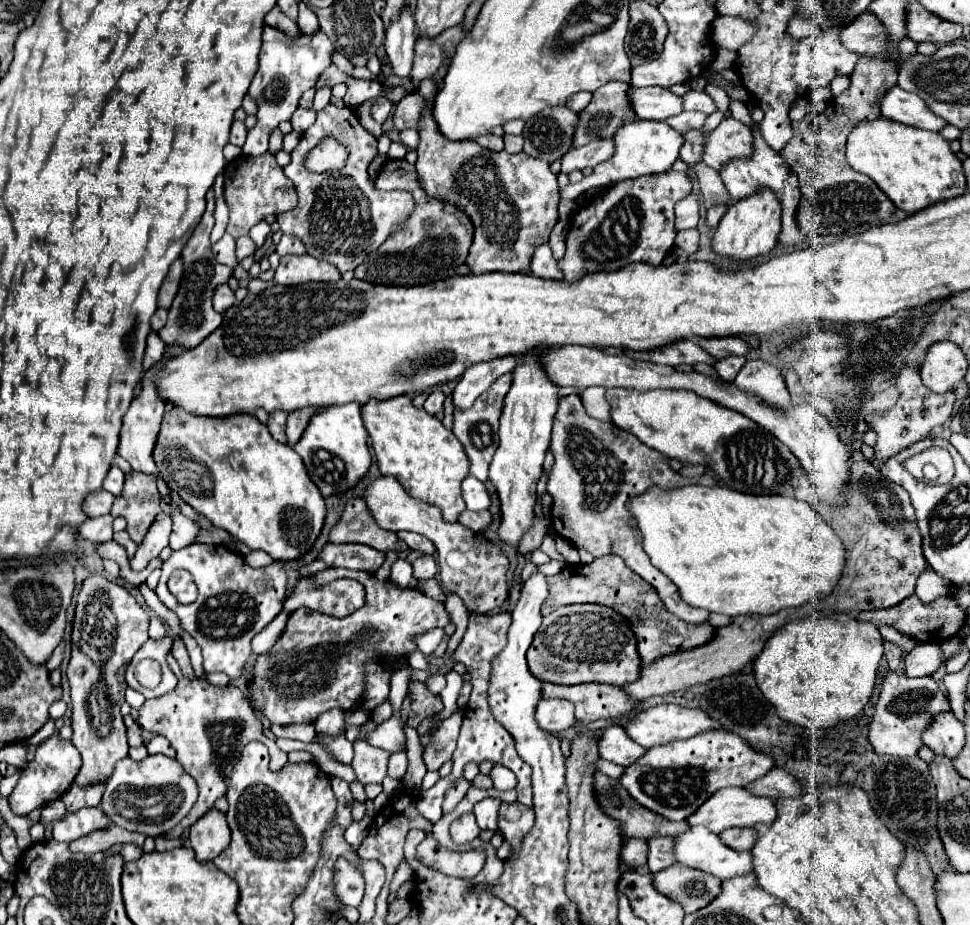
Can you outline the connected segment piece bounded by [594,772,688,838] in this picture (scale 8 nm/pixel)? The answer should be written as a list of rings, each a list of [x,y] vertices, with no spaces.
[[[596,772],[594,774],[594,798],[598,802],[598,806],[602,808],[602,812],[614,820],[618,820],[620,824],[620,832],[628,838],[648,838],[648,836],[676,836],[680,832],[686,832],[688,830],[688,824],[686,822],[672,822],[672,820],[666,820],[664,816],[660,814],[654,814],[650,812],[648,808],[640,806],[636,800],[632,800],[632,796],[626,792],[626,788],[614,780],[614,778],[608,778],[604,776],[602,772]]]

